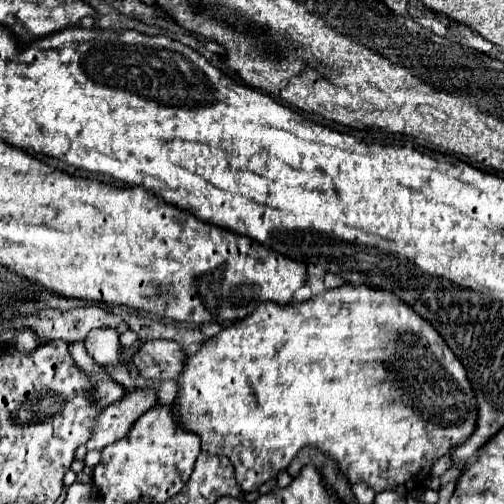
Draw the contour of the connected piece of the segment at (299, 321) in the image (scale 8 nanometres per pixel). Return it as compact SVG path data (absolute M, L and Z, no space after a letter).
M343 283L341 287L329 289L321 295L311 297L303 303L289 303L289 305L271 305L263 303L259 305L251 315L247 315L243 321L233 321L225 325L215 337L207 339L201 349L195 355L185 357L185 365L177 377L179 393L173 403L175 421L195 435L201 437L201 449L211 455L225 455L231 459L235 467L235 477L239 487L249 493L257 491L265 481L277 477L279 471L289 469L291 461L303 447L317 447L319 451L325 451L325 455L333 461L337 461L339 471L349 479L349 483L365 483L375 493L379 491L395 491L399 495L409 495L417 487L421 487L431 471L431 465L449 453L455 445L463 443L475 429L477 421L477 403L475 393L467 381L467 373L463 365L457 361L457 357L449 351L445 341L437 335L437 331L423 321L409 305L405 305L401 299L387 291L377 291L367 285L349 285Z

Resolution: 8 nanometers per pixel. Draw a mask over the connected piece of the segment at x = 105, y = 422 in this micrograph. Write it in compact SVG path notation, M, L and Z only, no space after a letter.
M135 389L129 391L121 401L111 403L103 409L99 417L99 425L95 425L93 437L87 441L87 449L105 449L107 445L123 439L131 425L157 403L157 395L153 389Z

